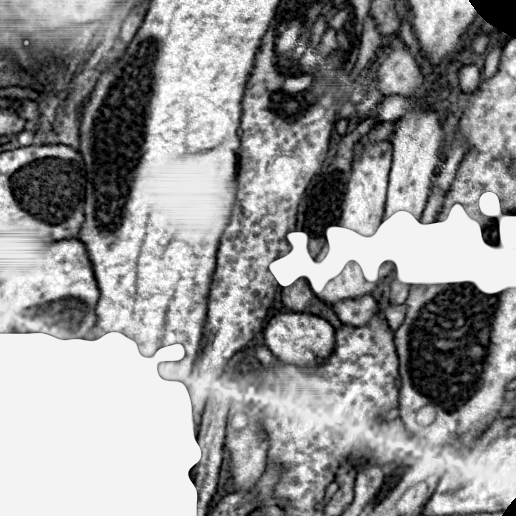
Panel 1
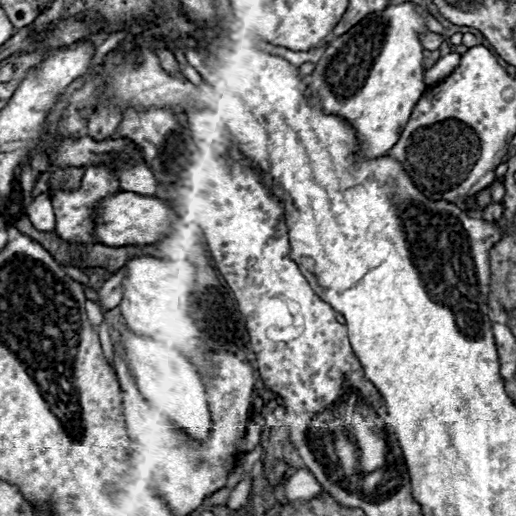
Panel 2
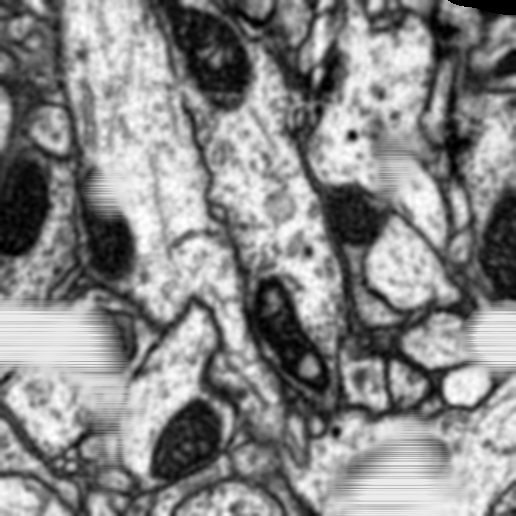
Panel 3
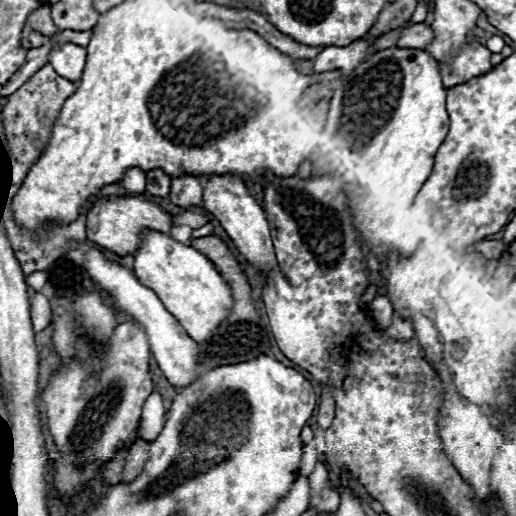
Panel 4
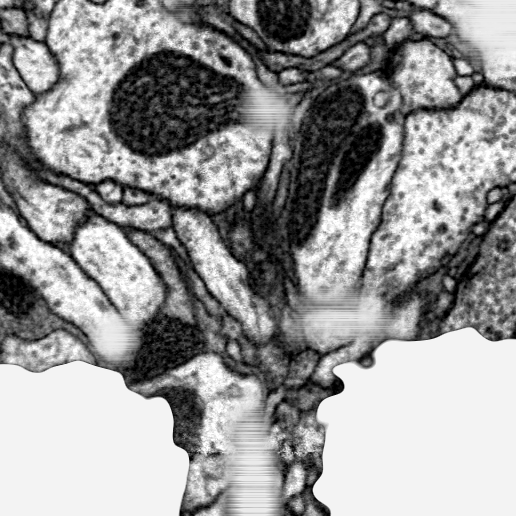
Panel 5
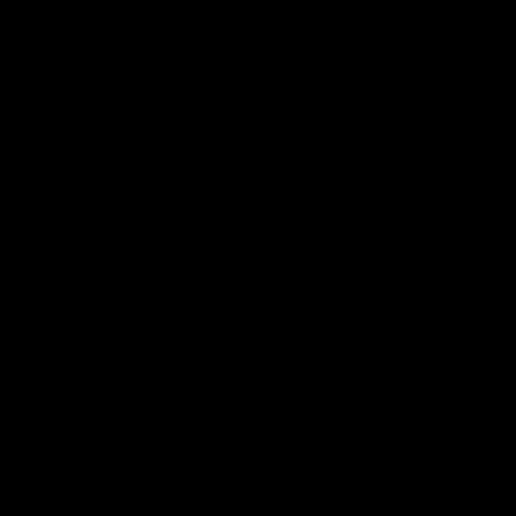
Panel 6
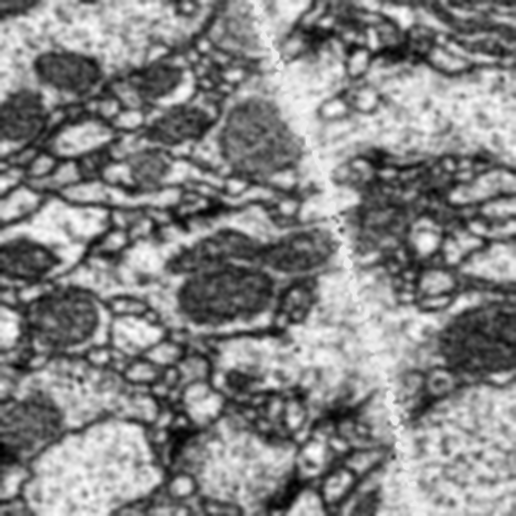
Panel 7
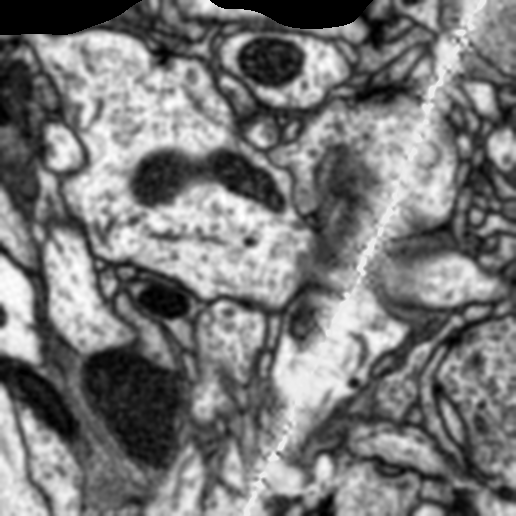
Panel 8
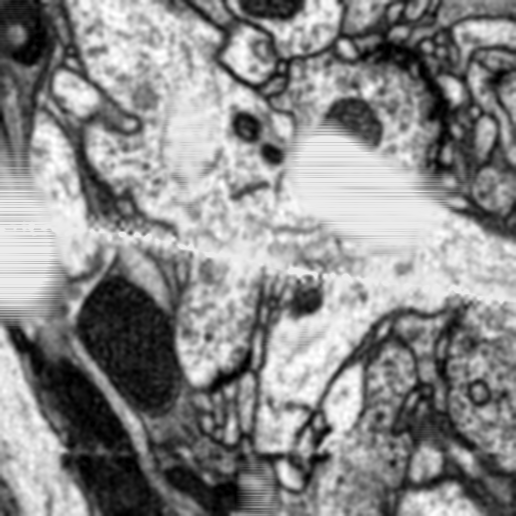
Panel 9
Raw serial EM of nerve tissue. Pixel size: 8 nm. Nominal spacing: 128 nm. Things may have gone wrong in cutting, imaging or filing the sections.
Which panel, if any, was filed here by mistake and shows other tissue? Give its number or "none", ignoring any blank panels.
7

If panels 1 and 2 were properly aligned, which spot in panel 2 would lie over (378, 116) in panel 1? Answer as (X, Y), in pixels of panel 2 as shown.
(250, 421)

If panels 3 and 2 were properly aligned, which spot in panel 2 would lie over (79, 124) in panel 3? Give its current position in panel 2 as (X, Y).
(487, 376)

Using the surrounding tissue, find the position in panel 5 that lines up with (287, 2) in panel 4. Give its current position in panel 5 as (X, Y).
(258, 15)

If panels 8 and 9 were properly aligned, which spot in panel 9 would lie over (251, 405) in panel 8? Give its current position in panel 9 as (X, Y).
(253, 349)

